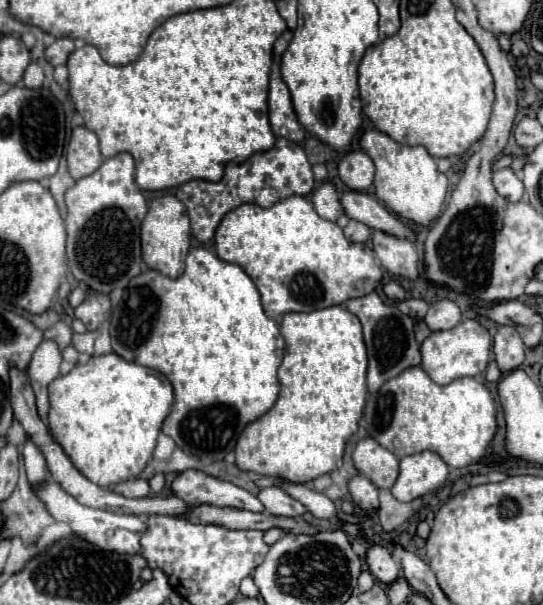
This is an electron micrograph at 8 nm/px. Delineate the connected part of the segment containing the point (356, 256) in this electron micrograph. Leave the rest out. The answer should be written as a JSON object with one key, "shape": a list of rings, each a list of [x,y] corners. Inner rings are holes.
{"shape":[[[287,197],[271,207],[259,207],[255,203],[239,205],[229,211],[215,231],[215,249],[219,259],[243,267],[243,271],[253,279],[261,293],[261,303],[265,315],[277,319],[293,311],[315,311],[331,305],[341,305],[347,299],[375,291],[383,283],[383,271],[379,269],[373,251],[357,243],[357,247],[343,235],[341,227],[333,221],[321,219],[313,203],[305,197]],[[355,283],[361,283],[361,289],[355,289]]]}

